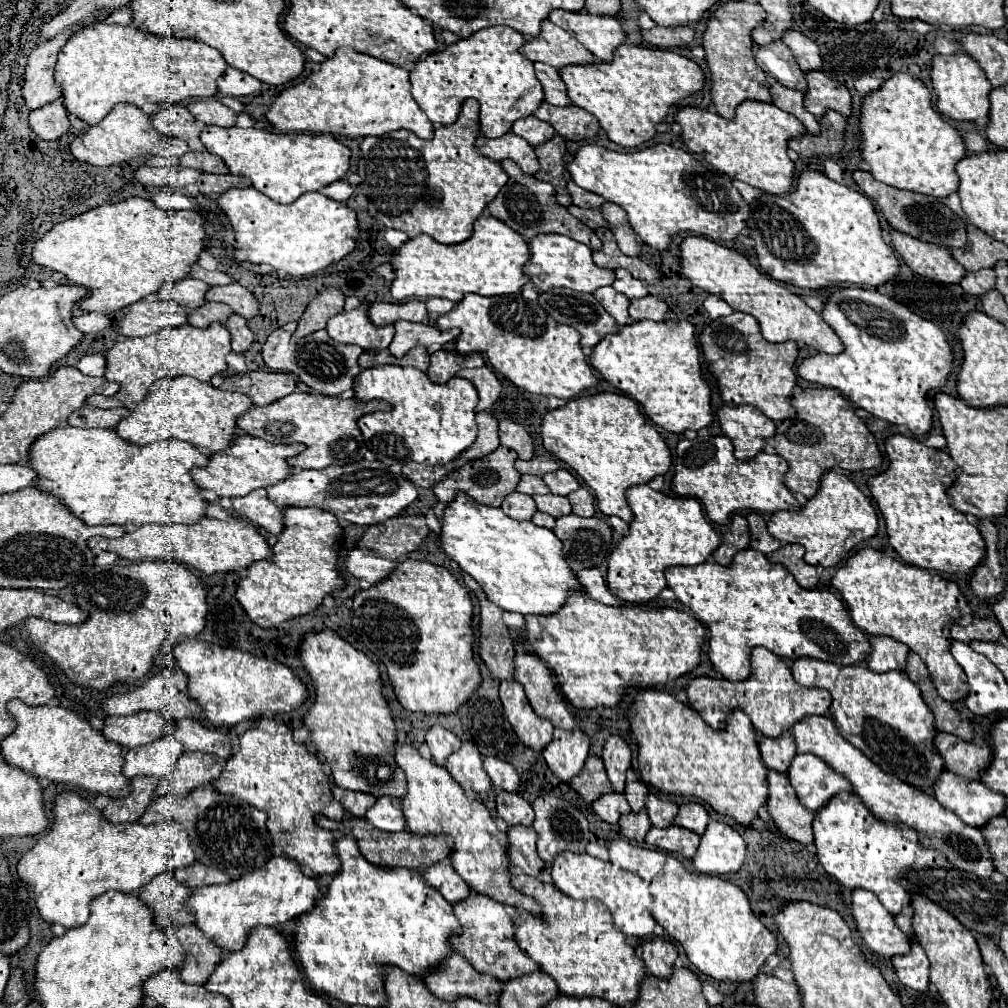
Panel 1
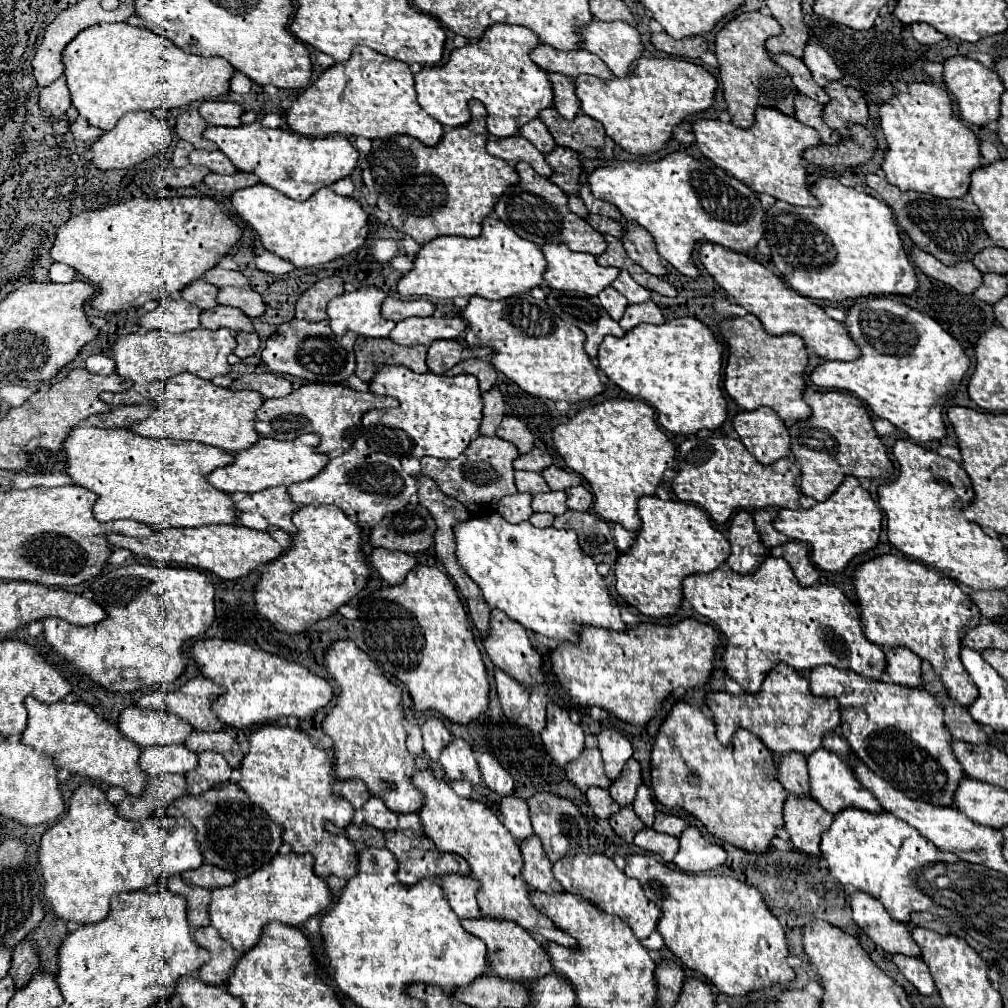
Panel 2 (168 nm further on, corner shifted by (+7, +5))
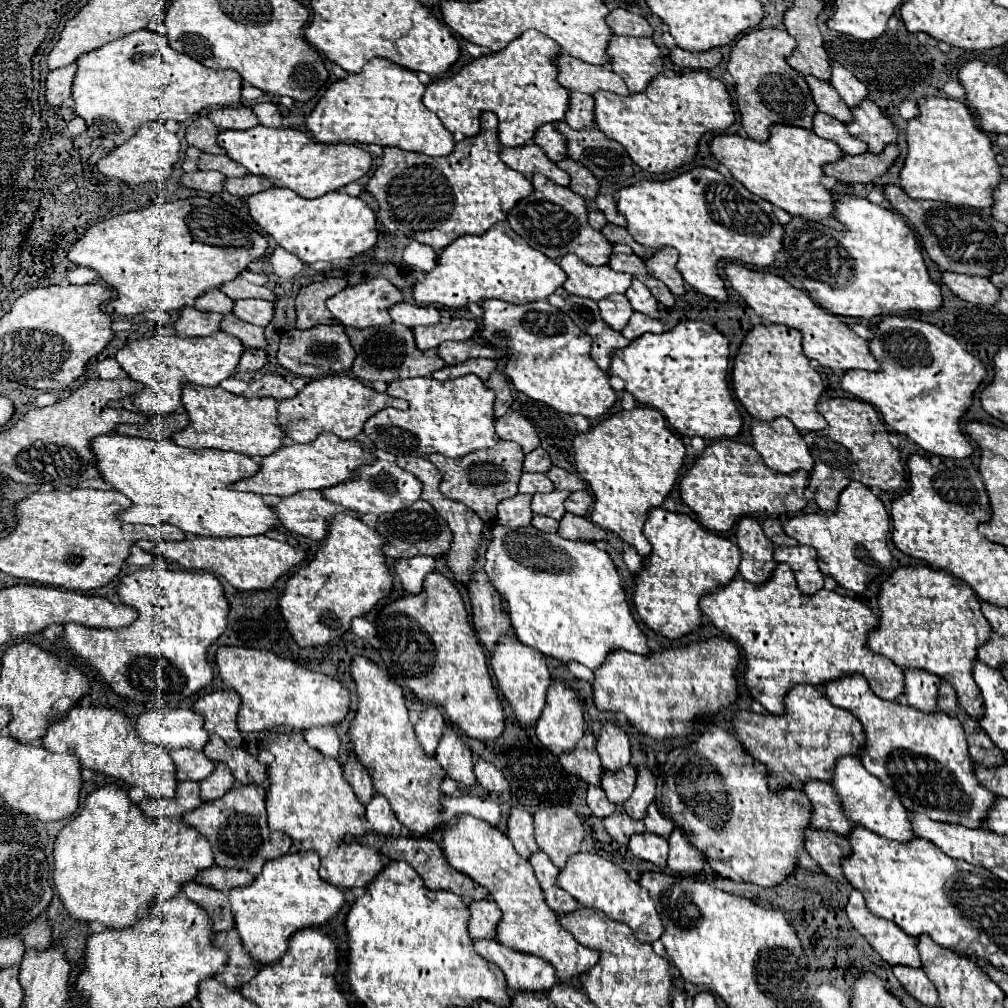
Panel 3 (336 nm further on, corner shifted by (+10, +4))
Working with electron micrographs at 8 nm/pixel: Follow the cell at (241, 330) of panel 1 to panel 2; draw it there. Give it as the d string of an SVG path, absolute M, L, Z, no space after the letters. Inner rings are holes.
M239 333L235 355L239 359L247 359L247 357L253 357L259 351L259 347L261 347L261 339L257 333Z

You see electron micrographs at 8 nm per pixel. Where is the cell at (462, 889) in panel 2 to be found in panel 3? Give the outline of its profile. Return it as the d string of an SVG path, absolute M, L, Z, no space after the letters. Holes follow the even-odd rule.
M472 900L466 904L470 912L468 932L470 938L494 938L496 918L500 918L500 908L492 900Z

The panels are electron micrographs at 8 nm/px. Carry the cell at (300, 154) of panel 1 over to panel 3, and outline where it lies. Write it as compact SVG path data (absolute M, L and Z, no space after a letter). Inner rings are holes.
M254 126L250 130L222 130L218 134L218 144L248 172L270 180L272 186L294 190L304 198L316 198L326 192L340 190L342 186L360 180L372 166L370 154L360 146L322 144L294 128Z

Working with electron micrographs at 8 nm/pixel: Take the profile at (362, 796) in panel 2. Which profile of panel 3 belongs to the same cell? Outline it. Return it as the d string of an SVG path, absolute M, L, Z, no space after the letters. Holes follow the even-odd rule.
M354 762L354 764L350 764L348 766L350 768L350 772L348 772L348 784L352 786L352 790L354 790L354 794L356 794L356 798L360 800L360 802L364 802L364 806L370 802L370 798L374 796L374 788L372 788L372 782L370 782L370 778L368 778L368 774L366 774L366 770L358 764L358 762Z

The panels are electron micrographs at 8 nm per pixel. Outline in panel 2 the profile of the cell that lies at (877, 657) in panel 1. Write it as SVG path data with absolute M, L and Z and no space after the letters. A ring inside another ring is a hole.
M891 649L887 655L885 679L903 687L923 687L921 659L909 649Z

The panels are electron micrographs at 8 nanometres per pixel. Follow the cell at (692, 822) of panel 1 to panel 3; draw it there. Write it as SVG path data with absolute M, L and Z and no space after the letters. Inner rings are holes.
M654 804L648 806L648 814L644 818L644 824L646 824L646 828L650 832L654 832L654 834L658 834L662 838L668 838L672 834L672 830L674 830L674 824L668 822L668 818L660 816L660 812L658 812L658 808Z

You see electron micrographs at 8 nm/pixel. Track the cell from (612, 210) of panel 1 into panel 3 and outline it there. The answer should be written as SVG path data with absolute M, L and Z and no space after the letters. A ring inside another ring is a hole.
M662 246L650 258L644 258L644 264L646 264L648 272L654 278L658 278L660 282L664 282L674 296L682 296L686 290L684 290L684 280L680 278L678 270L676 270L676 258L678 258L678 254L674 248Z

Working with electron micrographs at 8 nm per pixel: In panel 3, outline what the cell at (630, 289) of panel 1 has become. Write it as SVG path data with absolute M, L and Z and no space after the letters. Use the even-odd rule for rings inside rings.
M636 278L632 280L632 286L628 288L626 298L630 300L630 304L632 304L632 308L636 312L642 312L642 314L648 314L648 316L656 316L658 318L658 300Z

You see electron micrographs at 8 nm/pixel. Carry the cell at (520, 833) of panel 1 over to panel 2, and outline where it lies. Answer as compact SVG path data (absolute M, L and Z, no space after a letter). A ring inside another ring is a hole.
M533 835L527 841L523 841L519 847L521 847L523 859L525 859L523 879L527 881L529 887L535 889L535 891L543 891L543 893L559 893L559 891L563 891L563 887L555 881L555 877L551 873L553 863L545 855L539 837Z

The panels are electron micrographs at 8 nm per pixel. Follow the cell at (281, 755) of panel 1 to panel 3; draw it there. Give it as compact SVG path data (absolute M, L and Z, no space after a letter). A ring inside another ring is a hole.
M268 734L262 742L262 748L274 748L276 760L266 768L268 770L268 788L266 788L266 808L268 808L268 826L290 836L296 850L314 850L318 852L322 866L320 876L338 886L366 886L374 874L384 866L382 856L376 848L362 846L358 842L344 842L346 836L364 836L368 822L364 818L364 804L358 802L352 788L342 778L342 768L338 760L320 754L310 748L302 734L276 734L276 742Z

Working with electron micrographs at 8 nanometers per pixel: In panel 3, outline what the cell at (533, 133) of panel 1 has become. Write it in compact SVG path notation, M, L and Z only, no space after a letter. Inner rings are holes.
M552 124L540 126L536 130L532 142L536 142L552 162L558 162L560 158L566 158L566 142L564 142L564 136Z

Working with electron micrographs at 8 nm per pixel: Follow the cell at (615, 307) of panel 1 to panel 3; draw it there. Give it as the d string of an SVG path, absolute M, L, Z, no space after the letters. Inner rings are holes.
M614 294L614 296L602 298L598 302L598 306L600 306L600 314L602 314L604 322L614 330L622 330L634 312L624 294Z

